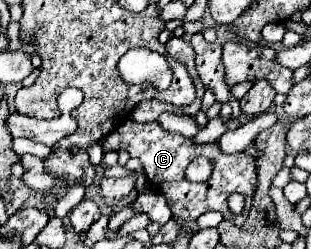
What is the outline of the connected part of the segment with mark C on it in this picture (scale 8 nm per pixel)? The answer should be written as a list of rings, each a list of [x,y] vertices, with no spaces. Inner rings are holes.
[[[125,121],[119,129],[117,129],[121,143],[119,143],[119,151],[127,151],[129,157],[137,157],[143,163],[143,171],[149,177],[153,187],[159,187],[159,191],[167,197],[173,217],[179,221],[195,221],[197,215],[203,215],[207,211],[219,211],[223,213],[225,219],[231,219],[233,225],[243,225],[247,221],[247,213],[251,209],[251,201],[253,201],[253,193],[255,193],[255,185],[257,185],[257,173],[255,173],[255,159],[247,153],[239,153],[239,155],[223,155],[219,153],[217,143],[205,143],[205,145],[193,145],[191,139],[185,139],[181,135],[173,135],[167,133],[159,123],[135,123],[135,121]],[[195,157],[209,157],[213,161],[213,173],[207,181],[203,183],[191,183],[187,181],[185,169],[189,165],[189,161],[193,161]],[[229,193],[243,193],[247,197],[245,203],[245,211],[235,217],[229,213],[227,209],[227,195]]]

